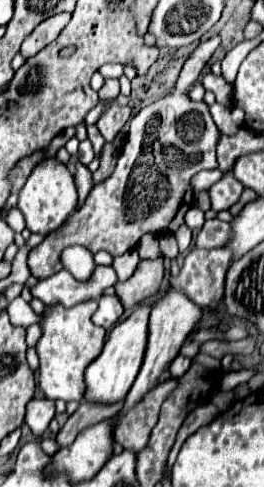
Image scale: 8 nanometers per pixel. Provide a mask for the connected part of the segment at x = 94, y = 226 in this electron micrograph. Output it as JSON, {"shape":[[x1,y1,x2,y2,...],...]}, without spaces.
{"shape":[[212,36,202,42,186,60,174,92,142,108,130,120,128,142,120,150,112,176,94,184,82,208,76,210,58,230,50,232,44,242,30,250,28,266,32,276,46,278,56,274,62,268,60,250,64,246,82,244,90,252,106,250,112,256,120,256,136,248,138,240,146,232,176,232,176,228,184,222,186,208,192,204,190,178,200,170,218,166,218,128,210,116,208,104,204,100,194,102,188,96,218,44,220,36]]}

